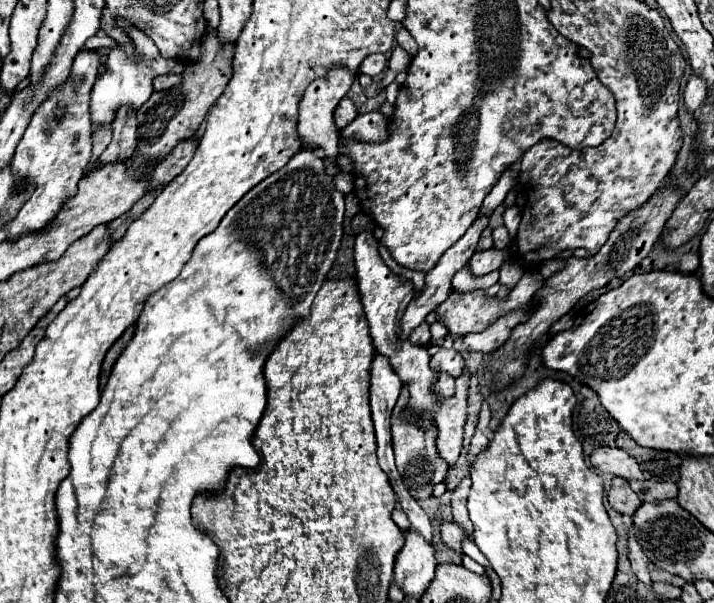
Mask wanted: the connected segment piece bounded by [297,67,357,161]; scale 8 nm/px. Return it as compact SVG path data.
M333 67L327 71L325 77L315 79L307 89L303 99L299 101L299 135L303 145L311 145L311 147L321 147L327 153L331 153L331 159L337 159L337 141L339 141L339 129L333 123L333 111L337 107L337 103L345 97L345 93L349 91L353 79L357 77L357 71L351 71L347 67Z

